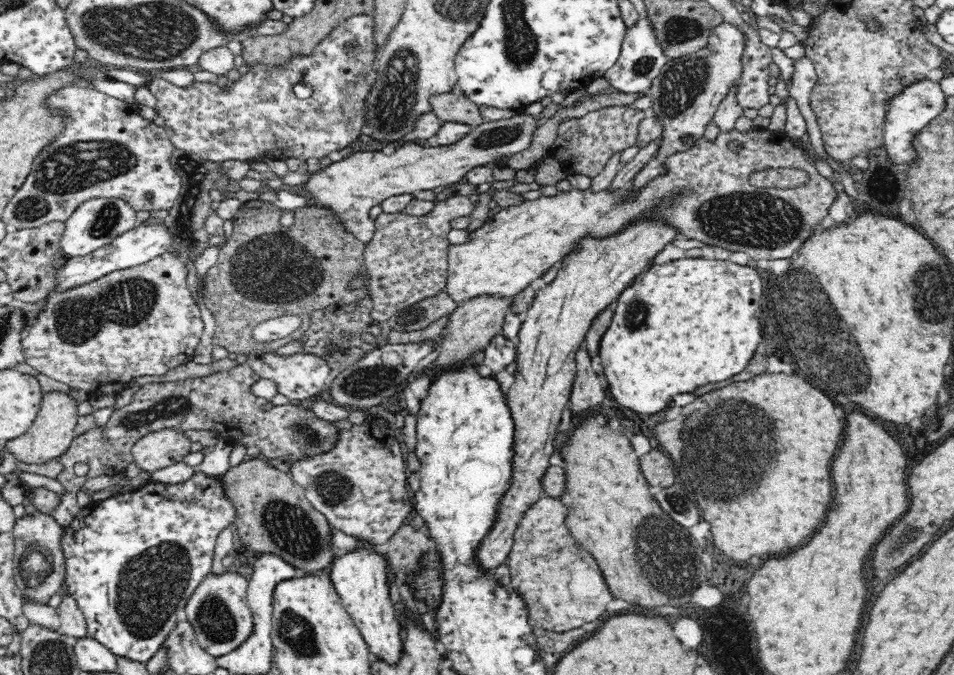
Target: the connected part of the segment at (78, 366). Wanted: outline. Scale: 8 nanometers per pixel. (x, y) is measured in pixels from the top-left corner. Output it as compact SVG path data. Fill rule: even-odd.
M170 252L124 270L116 270L94 283L54 293L47 308L34 320L22 338L26 364L36 368L71 389L86 390L90 395L109 394L117 397L130 388L138 376L162 376L170 368L188 362L201 342L205 328L197 303L192 299L186 283L186 263Z

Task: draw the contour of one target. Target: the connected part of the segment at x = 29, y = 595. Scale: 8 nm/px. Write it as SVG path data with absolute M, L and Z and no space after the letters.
M35 511L16 519L13 535L20 564L15 573L16 584L22 591L23 599L46 604L62 588L62 582L65 581L65 558L61 540L63 532L64 527L52 515L44 512Z

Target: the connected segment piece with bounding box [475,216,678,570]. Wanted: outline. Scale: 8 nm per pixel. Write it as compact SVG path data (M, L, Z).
M640 218L634 220L628 228L614 236L606 238L592 238L591 236L582 236L582 240L576 244L576 250L566 254L562 260L556 279L550 282L545 288L542 288L536 295L534 302L523 314L522 327L518 334L517 342L517 368L515 380L509 387L508 393L505 394L505 400L510 409L515 431L513 434L513 467L509 487L506 489L498 509L498 520L494 521L494 528L486 533L486 536L480 541L480 548L475 552L477 564L484 570L492 570L500 564L506 562L508 552L514 542L514 530L518 528L520 518L524 516L526 508L537 502L542 494L541 480L546 469L550 466L548 461L554 454L554 438L558 433L558 424L562 416L562 408L569 406L572 385L576 372L576 351L584 343L586 334L592 326L592 321L606 307L617 302L620 294L624 292L629 285L642 272L648 272L654 256L658 254L668 244L675 239L677 230L659 220L659 218Z

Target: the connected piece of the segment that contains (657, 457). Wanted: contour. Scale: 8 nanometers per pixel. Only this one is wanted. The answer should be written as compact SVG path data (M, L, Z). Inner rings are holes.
M650 450L640 458L640 468L650 488L666 488L677 483L676 470L664 451Z

